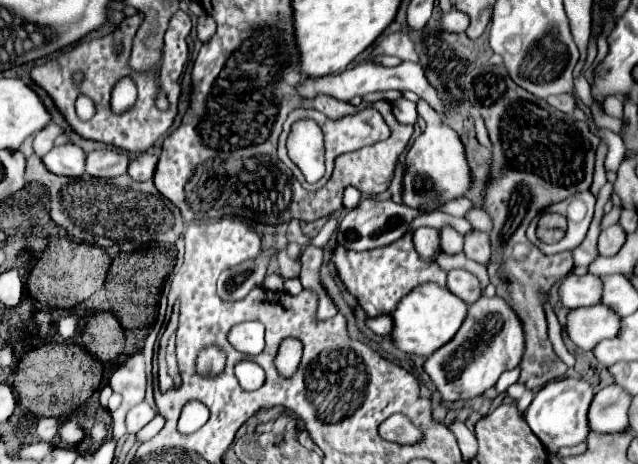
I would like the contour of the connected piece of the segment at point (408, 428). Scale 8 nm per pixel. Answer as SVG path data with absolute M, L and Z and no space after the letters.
M390 416L380 424L380 436L388 442L396 442L396 444L416 444L418 440L422 440L422 428L418 428L416 424L410 424L410 420L406 420L406 416Z

